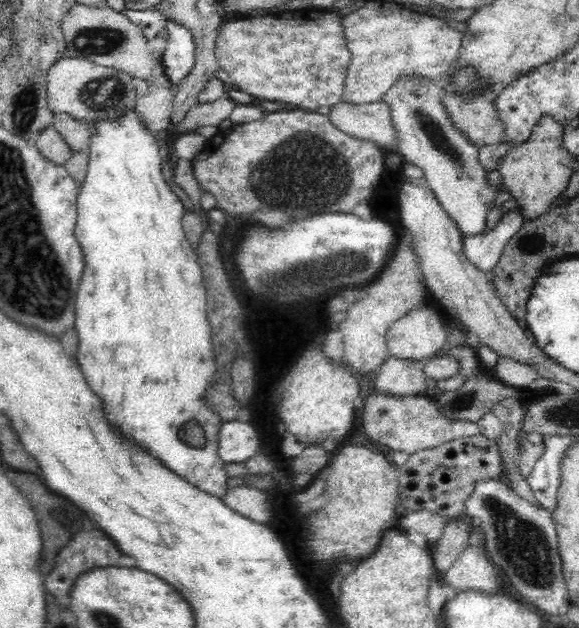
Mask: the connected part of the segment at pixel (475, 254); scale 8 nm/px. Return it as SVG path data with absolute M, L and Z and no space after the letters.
M521 210L504 213L494 228L483 235L463 241L466 258L481 272L491 274L509 242L524 226L525 215Z

